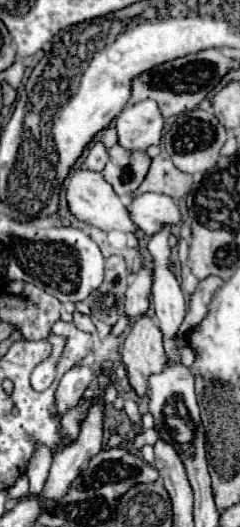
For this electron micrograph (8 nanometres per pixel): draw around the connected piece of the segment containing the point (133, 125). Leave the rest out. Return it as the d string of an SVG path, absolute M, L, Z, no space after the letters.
M145 99L135 105L127 105L121 115L115 119L115 127L119 133L119 143L127 151L147 149L151 145L159 145L163 137L165 119L159 111L159 105L153 99Z

